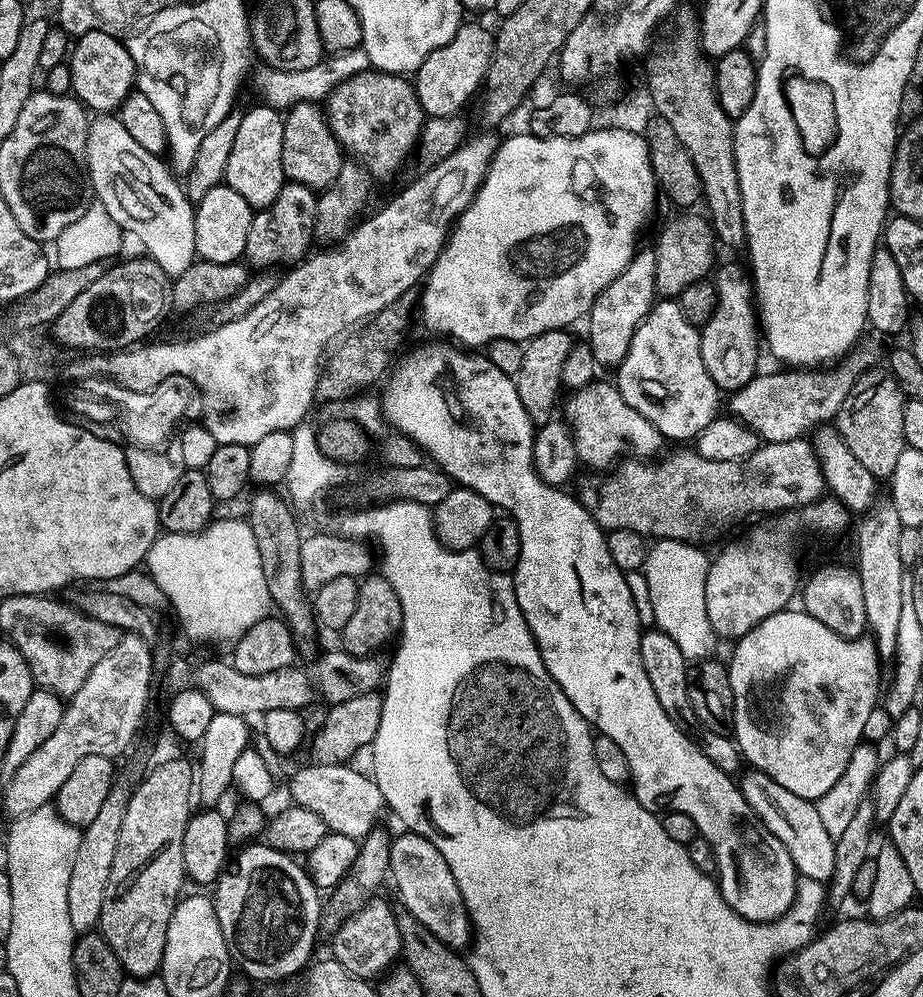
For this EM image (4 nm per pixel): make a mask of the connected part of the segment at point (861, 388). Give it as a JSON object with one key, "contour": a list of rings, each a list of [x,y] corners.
{"contour":[[[891,371],[863,372],[856,379],[852,393],[842,402],[838,410],[834,427],[844,440],[844,445],[878,478],[891,477],[894,466],[898,463],[898,454],[906,447],[902,434],[902,410],[904,409],[905,395],[892,377]]]}

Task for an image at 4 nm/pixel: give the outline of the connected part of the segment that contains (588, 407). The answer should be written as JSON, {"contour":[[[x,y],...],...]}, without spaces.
{"contour":[[[593,382],[584,388],[575,389],[569,395],[572,397],[568,401],[565,399],[562,404],[563,419],[572,429],[577,461],[581,465],[589,464],[592,470],[608,470],[615,460],[652,458],[663,453],[666,448],[664,435],[649,420],[642,418],[642,414],[638,414],[638,410],[634,410],[626,398],[622,398],[615,383],[600,383]]]}

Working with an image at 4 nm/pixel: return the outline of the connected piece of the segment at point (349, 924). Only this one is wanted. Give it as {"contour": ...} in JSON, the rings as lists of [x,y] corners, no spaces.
{"contour":[[[373,898],[336,929],[331,955],[357,980],[375,981],[401,959],[397,913],[381,898]]]}

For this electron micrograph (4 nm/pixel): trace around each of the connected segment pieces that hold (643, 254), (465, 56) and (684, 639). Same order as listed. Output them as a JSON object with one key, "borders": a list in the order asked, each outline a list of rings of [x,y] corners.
{"borders":[[[[641,247],[626,270],[622,270],[622,274],[618,274],[618,278],[614,278],[614,282],[610,282],[610,286],[606,286],[602,294],[598,294],[586,317],[586,342],[592,348],[596,363],[601,369],[619,369],[620,363],[626,358],[626,350],[630,350],[630,342],[638,326],[646,318],[657,296],[656,254],[651,247]]],[[[461,23],[460,28],[438,50],[434,50],[422,62],[422,66],[414,74],[416,101],[420,104],[421,113],[425,117],[455,116],[461,111],[460,107],[481,91],[485,83],[488,67],[492,61],[494,36],[480,24]]],[[[657,539],[649,547],[648,557],[642,569],[646,578],[646,586],[650,586],[650,602],[654,606],[654,618],[656,619],[655,627],[661,632],[670,634],[670,638],[678,642],[678,650],[682,650],[682,654],[690,662],[715,657],[717,655],[716,644],[718,645],[718,637],[710,626],[710,618],[706,614],[706,574],[710,556],[707,556],[700,548],[703,547],[683,540]]]]}

